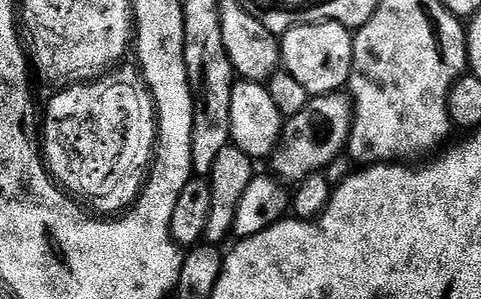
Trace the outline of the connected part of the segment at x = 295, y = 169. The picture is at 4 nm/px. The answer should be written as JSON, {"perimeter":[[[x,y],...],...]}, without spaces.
{"perimeter":[[[343,92],[313,96],[305,109],[298,111],[298,115],[285,120],[280,142],[270,158],[271,172],[281,182],[303,183],[312,174],[327,170],[327,165],[339,153],[345,152],[348,133],[352,130],[353,108],[351,100]]]}

